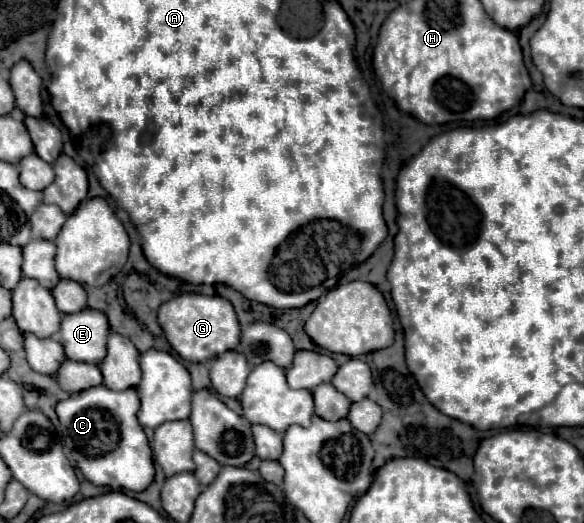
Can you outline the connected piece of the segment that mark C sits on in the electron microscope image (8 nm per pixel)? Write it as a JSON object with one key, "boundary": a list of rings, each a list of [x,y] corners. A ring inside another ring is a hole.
{"boundary":[[[103,384],[97,388],[89,388],[85,392],[71,394],[69,398],[61,400],[55,408],[59,418],[59,434],[63,438],[63,444],[69,450],[69,456],[77,462],[81,474],[95,486],[109,486],[111,490],[131,490],[131,492],[143,492],[153,482],[153,458],[151,448],[147,442],[147,436],[143,428],[137,422],[137,410],[139,410],[139,396],[135,388],[129,390],[109,390]]]}

